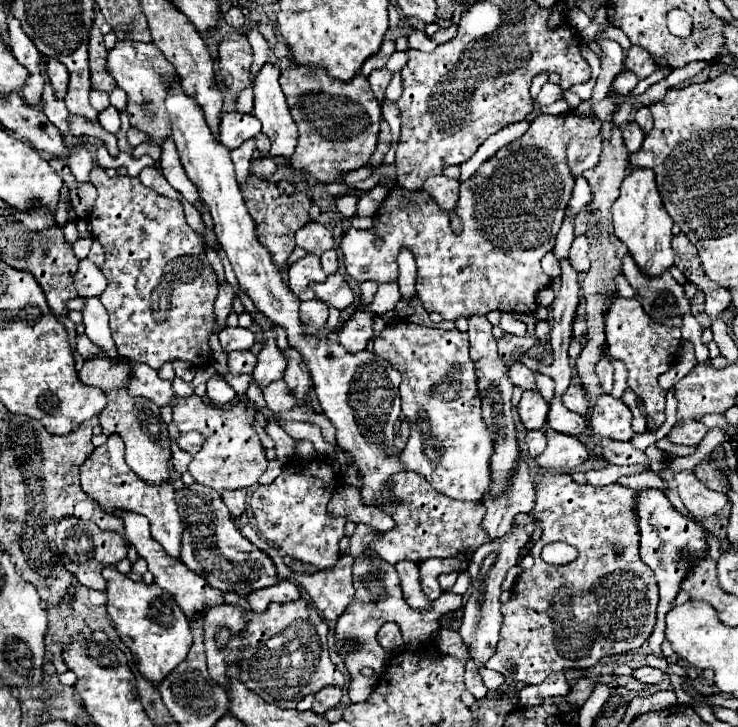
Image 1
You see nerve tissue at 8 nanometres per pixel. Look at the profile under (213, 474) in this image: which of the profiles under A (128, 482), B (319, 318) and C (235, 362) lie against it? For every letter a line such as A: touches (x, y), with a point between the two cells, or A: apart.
A: apart
B: apart
C: apart

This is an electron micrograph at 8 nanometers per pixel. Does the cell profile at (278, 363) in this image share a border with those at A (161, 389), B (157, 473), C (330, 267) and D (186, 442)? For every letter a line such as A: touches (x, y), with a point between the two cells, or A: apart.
A: apart
B: apart
C: apart
D: apart

